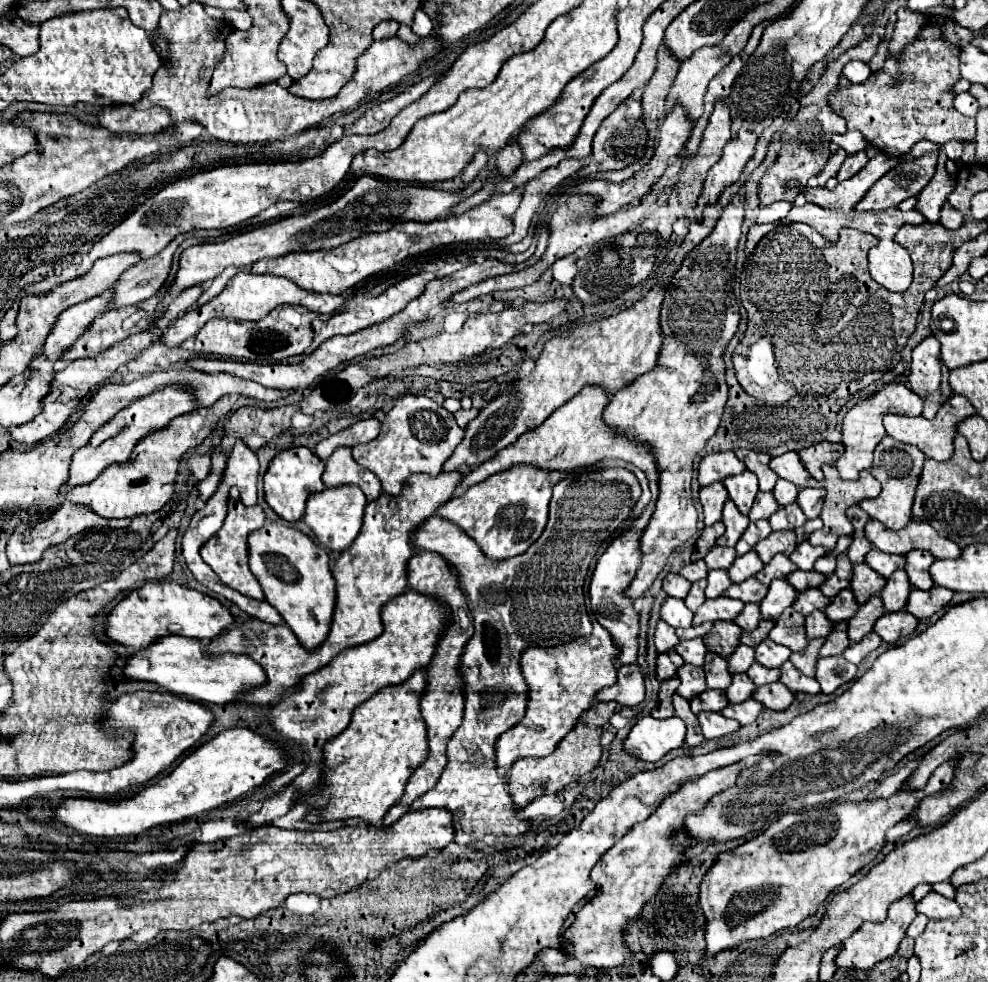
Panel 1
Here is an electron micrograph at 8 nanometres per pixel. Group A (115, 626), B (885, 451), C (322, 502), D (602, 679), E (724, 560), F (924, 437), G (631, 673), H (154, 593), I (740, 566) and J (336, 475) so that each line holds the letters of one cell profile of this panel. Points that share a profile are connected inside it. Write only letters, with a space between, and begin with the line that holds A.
A H
B
C
D
E
F
G
I
J

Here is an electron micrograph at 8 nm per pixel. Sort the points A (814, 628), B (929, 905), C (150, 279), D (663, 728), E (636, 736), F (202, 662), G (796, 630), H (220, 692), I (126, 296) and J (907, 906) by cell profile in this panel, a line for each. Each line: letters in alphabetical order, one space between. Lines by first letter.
A
B
C I
D E
F H
G
J

